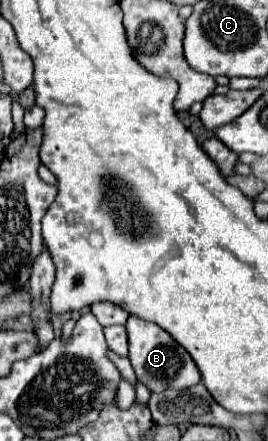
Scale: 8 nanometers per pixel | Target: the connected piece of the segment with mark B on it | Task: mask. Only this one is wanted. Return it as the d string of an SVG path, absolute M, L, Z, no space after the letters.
M130 316L126 322L128 342L130 342L130 362L138 380L154 394L164 390L184 390L200 382L200 372L190 358L190 354L170 336L166 330L152 322L144 322L136 316Z

